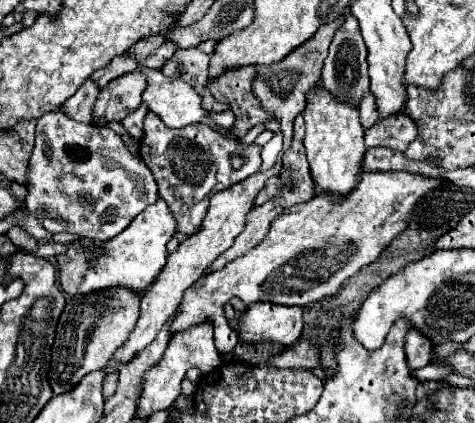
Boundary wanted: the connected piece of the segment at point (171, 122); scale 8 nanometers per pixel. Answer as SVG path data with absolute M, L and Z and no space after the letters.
M160 70L144 72L148 86L142 94L144 104L170 128L184 128L200 122L208 112L202 108L202 96L182 78L168 78Z

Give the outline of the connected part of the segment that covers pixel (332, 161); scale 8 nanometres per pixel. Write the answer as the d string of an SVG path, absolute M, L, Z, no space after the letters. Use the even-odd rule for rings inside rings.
M322 84L310 92L310 104L306 104L304 112L306 120L306 136L304 146L312 170L312 178L316 184L316 194L348 194L360 174L360 164L366 152L364 146L364 128L360 124L358 108L350 108L350 104L338 104Z

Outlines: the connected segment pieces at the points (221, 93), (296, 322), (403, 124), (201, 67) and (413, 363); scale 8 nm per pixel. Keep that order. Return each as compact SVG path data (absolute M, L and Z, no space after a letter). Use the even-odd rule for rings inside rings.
M242 66L242 68L232 68L222 76L210 78L206 82L208 92L218 102L228 102L232 106L236 122L232 124L230 132L236 140L242 140L252 126L270 120L270 116L260 108L260 102L252 94L252 78L254 78L254 68Z
M260 302L248 306L240 318L238 336L242 342L272 340L282 346L294 344L302 336L304 310L298 306L280 306L272 302Z
M404 112L378 120L366 130L366 146L386 146L404 152L408 144L418 136L418 124L414 118L404 116Z
M186 48L186 50L176 50L174 56L162 66L162 70L166 72L168 66L172 66L174 70L178 68L180 74L192 84L192 86L204 86L206 78L196 78L192 80L192 76L208 76L208 64L212 54L204 54L198 48Z
M410 328L410 332L406 334L406 358L412 370L430 364L434 354L434 344L426 340L428 336L422 336L422 332L416 332L416 330L418 328Z

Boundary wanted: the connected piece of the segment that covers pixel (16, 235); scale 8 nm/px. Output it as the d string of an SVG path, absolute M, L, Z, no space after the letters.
M14 226L14 228L10 230L10 236L12 236L12 240L14 240L16 244L26 246L28 250L36 250L36 244L38 244L38 242L34 242L34 238L32 238L26 230L22 230L20 226Z

